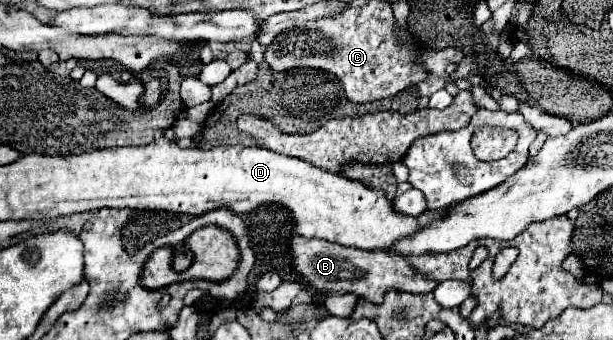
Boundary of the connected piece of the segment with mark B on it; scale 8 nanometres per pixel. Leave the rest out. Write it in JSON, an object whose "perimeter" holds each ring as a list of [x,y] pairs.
{"perimeter":[[[291,236],[289,240],[289,254],[293,256],[297,272],[317,290],[323,292],[351,292],[361,298],[367,298],[375,304],[383,300],[383,294],[389,288],[405,290],[411,294],[427,294],[435,290],[435,284],[439,284],[433,278],[427,278],[425,274],[419,274],[409,262],[401,256],[387,254],[383,250],[355,250],[341,244],[333,244],[327,240],[307,240],[303,236]]]}

